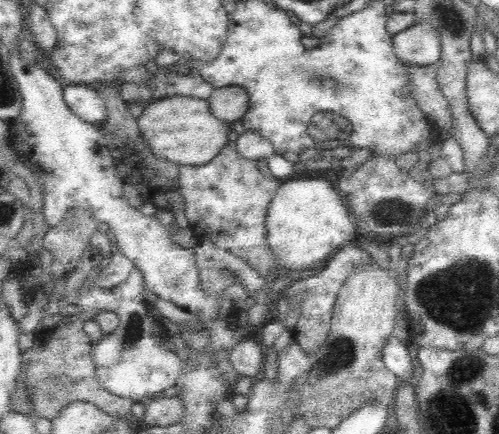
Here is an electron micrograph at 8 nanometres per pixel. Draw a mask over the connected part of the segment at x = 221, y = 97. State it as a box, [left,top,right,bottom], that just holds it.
[207,86,249,124]

